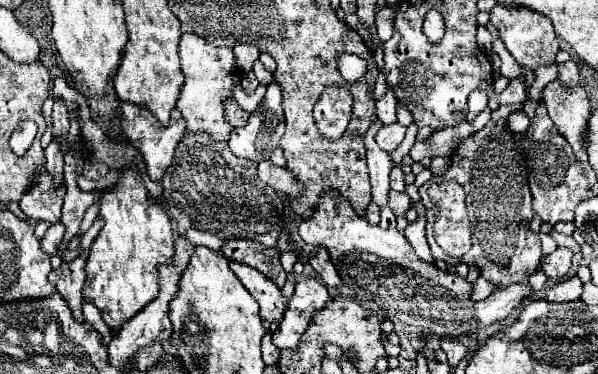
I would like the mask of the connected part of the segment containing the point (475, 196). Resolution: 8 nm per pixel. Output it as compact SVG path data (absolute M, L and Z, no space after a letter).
M501 119L499 123L491 121L481 131L463 139L451 155L447 173L434 175L419 189L423 201L425 189L441 181L461 183L467 195L467 211L473 227L473 247L463 257L463 261L467 265L479 267L481 275L497 287L527 283L529 275L533 275L541 267L541 241L529 229L533 209L525 159L521 155L521 149L517 147L515 137L505 131L505 119Z

